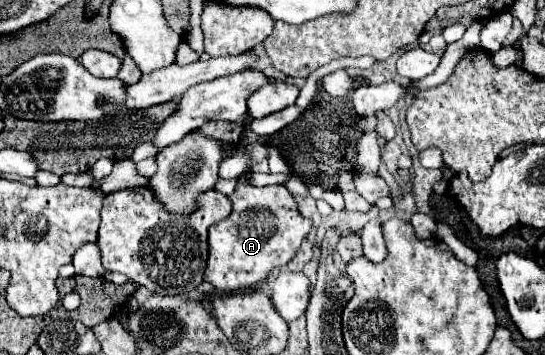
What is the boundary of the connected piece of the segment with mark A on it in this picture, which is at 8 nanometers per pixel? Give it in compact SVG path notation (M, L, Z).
M249 173L239 175L237 187L229 199L233 201L231 215L209 229L209 259L205 269L205 281L221 291L247 289L263 281L269 271L285 267L313 227L311 219L299 213L297 201L287 187L255 187L249 183Z

